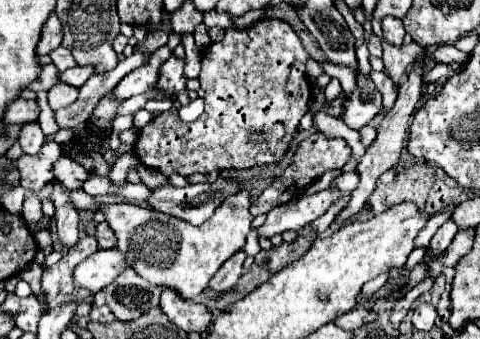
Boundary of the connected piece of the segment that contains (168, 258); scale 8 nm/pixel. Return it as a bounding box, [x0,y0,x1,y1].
[101,191,253,299]

